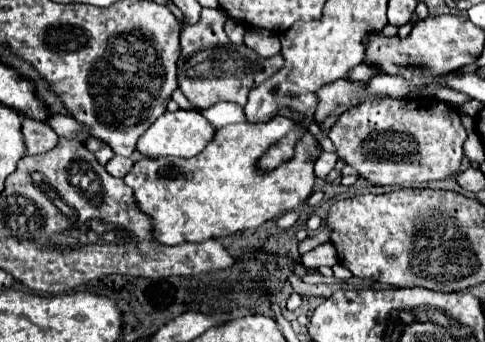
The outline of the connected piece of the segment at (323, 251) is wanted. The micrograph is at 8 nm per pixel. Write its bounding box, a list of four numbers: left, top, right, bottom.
[300,242,338,268]

